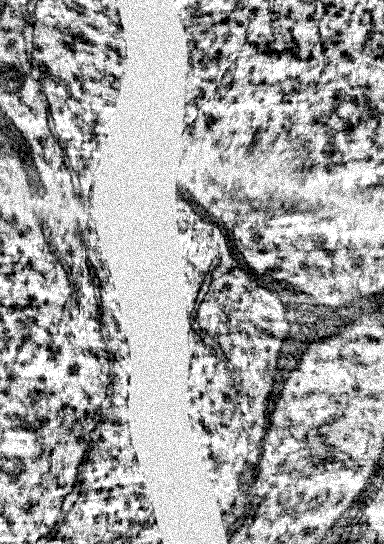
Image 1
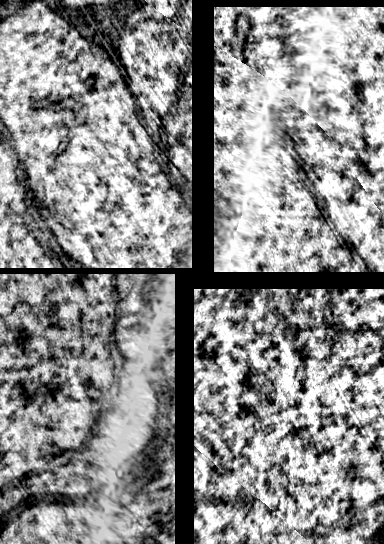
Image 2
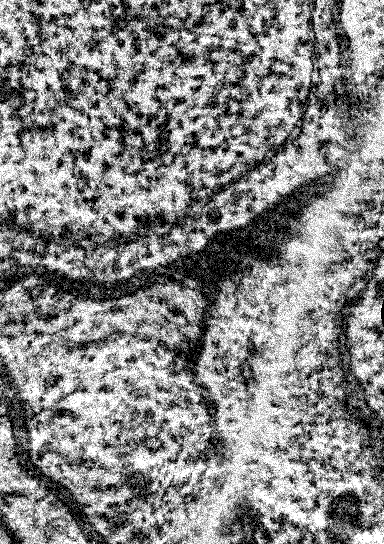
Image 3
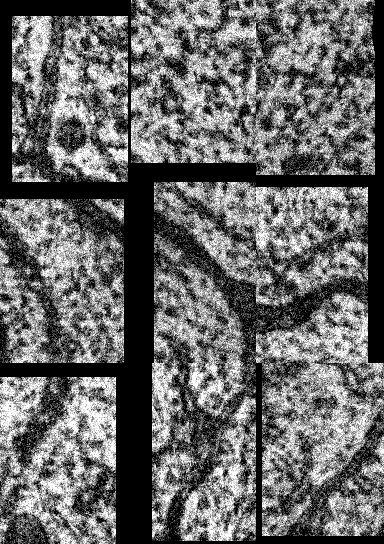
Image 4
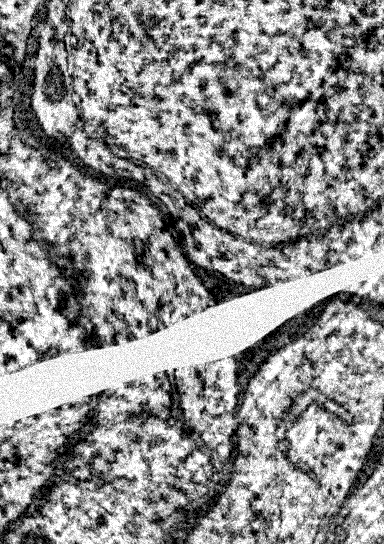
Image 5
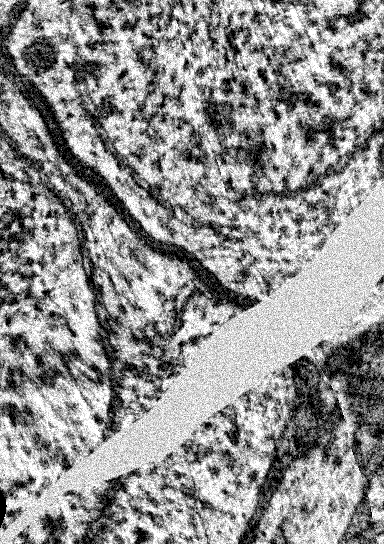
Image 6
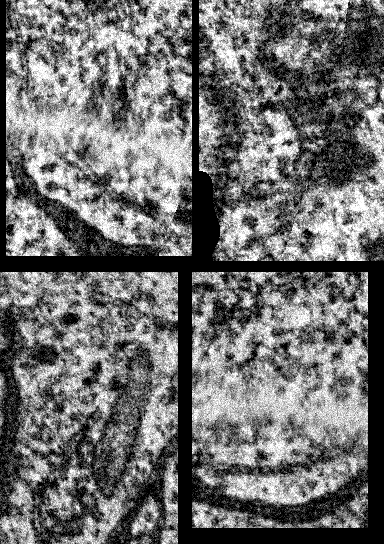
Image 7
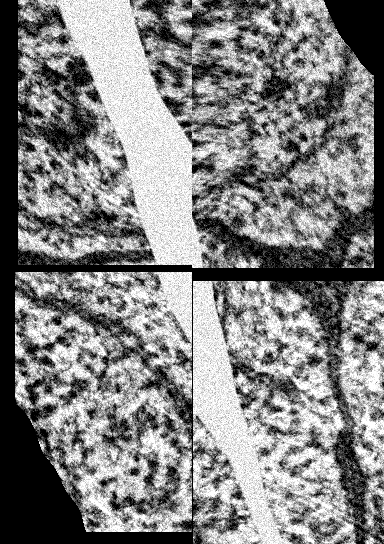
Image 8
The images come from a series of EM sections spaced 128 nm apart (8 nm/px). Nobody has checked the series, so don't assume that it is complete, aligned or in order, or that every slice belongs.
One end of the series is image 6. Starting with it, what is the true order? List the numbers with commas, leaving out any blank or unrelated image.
6, 1, 8, 2, 5, 4, 3, 7

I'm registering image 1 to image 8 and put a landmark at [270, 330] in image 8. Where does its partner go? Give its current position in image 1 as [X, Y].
[234, 317]

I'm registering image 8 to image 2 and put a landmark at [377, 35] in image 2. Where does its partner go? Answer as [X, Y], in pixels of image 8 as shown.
[53, 364]

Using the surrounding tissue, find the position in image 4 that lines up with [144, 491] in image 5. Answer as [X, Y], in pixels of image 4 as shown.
[171, 467]

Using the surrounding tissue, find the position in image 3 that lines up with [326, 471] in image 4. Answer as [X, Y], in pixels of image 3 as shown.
[61, 476]

